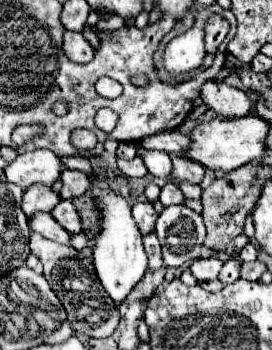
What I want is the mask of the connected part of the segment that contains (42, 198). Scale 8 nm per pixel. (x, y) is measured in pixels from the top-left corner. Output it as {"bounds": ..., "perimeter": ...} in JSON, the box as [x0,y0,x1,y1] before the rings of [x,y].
{"bounds":[21,184,61,218],"perimeter":[[[37,184],[37,186],[25,190],[21,208],[27,214],[27,218],[31,218],[35,212],[51,212],[59,204],[59,200],[61,198],[51,188]]]}

